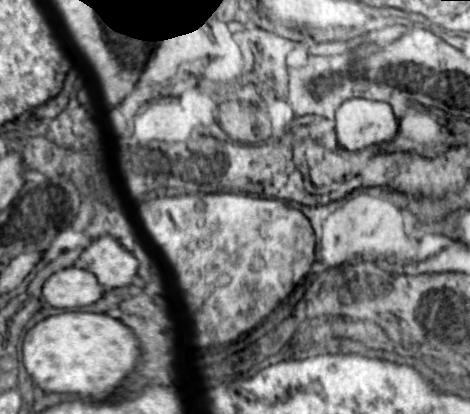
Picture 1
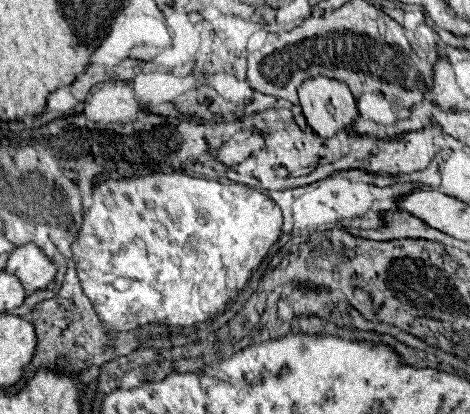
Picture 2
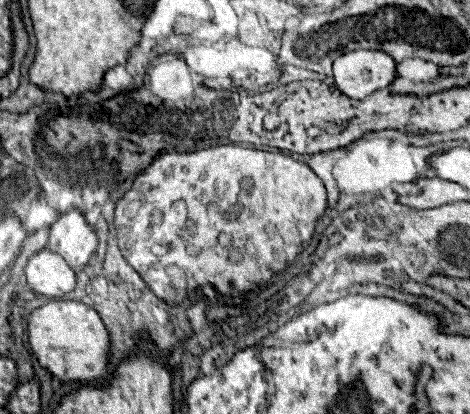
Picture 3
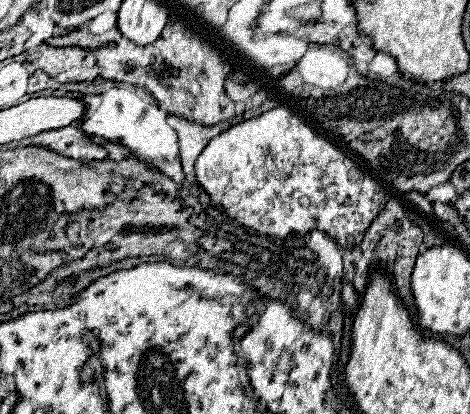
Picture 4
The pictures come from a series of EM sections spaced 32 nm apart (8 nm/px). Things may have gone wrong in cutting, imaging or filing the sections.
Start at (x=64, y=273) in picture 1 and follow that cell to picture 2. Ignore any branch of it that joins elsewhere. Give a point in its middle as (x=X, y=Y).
(x=1, y=292)

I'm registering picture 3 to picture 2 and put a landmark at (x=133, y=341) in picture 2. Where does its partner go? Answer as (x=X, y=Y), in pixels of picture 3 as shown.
(x=192, y=319)

